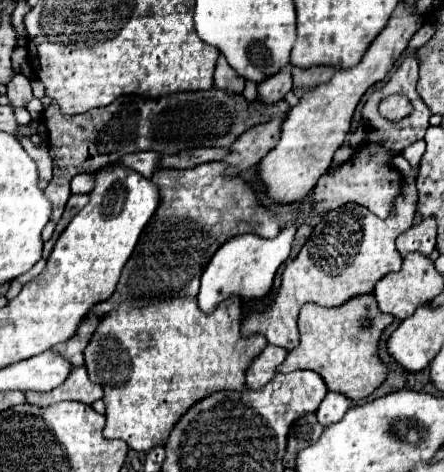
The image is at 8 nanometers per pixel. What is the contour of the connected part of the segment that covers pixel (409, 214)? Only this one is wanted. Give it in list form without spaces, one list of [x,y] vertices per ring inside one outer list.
[[[407,175],[403,177],[401,193],[395,197],[391,217],[387,219],[379,219],[375,213],[355,203],[345,203],[323,215],[323,219],[313,227],[299,255],[285,267],[281,287],[277,289],[271,305],[267,305],[263,311],[249,311],[243,319],[241,333],[245,337],[251,333],[263,333],[269,343],[289,351],[299,343],[297,315],[303,303],[313,301],[333,307],[341,305],[353,295],[371,293],[381,277],[401,269],[401,255],[395,247],[395,239],[413,225],[417,202],[416,179],[413,175]]]

